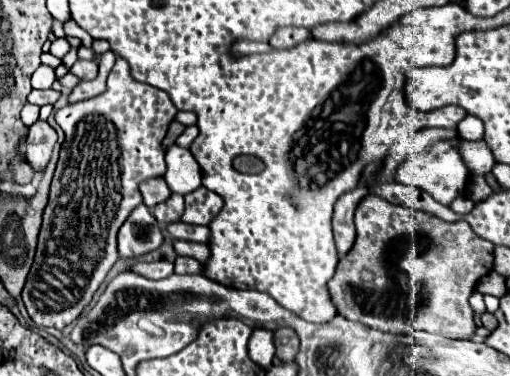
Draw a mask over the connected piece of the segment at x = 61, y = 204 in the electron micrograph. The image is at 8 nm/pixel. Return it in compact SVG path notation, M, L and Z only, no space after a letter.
M117 55L117 63L107 77L107 91L73 105L67 105L55 113L55 121L65 131L65 141L61 145L61 155L51 181L49 203L43 211L43 223L39 231L35 261L31 273L27 275L23 287L23 303L29 317L41 327L63 329L71 325L81 311L91 303L93 293L103 283L105 275L119 259L117 255L117 231L127 219L127 215L143 203L139 193L139 183L155 177L163 177L167 171L163 139L167 135L169 123L173 121L177 109L171 99L161 89L143 85L131 77L127 61Z

